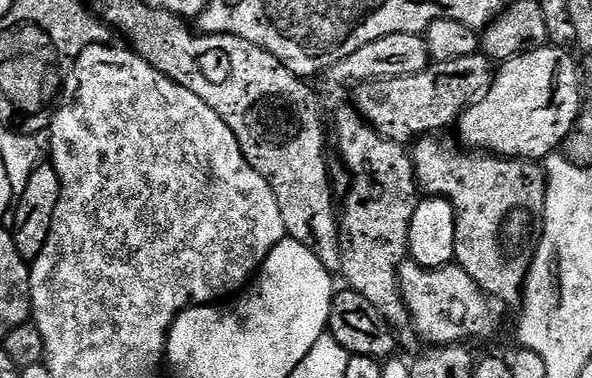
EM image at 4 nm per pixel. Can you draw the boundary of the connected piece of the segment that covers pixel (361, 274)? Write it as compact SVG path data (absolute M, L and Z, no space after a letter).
M347 106L342 108L334 116L334 136L332 132L332 140L338 143L338 152L342 155L341 163L344 165L347 172L350 174L350 190L345 193L343 202L340 204L340 231L338 233L338 240L342 244L342 271L340 273L341 279L346 279L345 287L351 292L356 294L364 294L364 298L368 298L368 302L372 302L372 306L376 306L376 310L380 310L382 317L388 321L391 328L395 333L401 334L400 344L406 348L419 347L420 341L413 331L407 330L410 328L410 312L406 309L406 303L402 297L402 287L400 286L400 278L398 277L398 271L400 266L406 261L410 255L410 243L408 242L408 234L410 233L410 227L412 226L412 214L416 210L420 199L420 189L418 186L418 178L414 175L414 162L411 153L407 151L401 144L397 144L395 140L389 140L380 135L374 128L374 125L369 124L361 114L358 113L357 108L353 106Z

